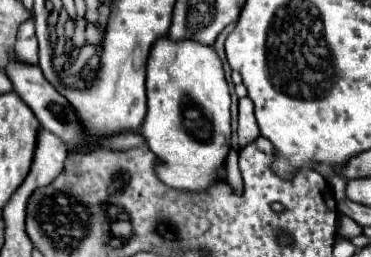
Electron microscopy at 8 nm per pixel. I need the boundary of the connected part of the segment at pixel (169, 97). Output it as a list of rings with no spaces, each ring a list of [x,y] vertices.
[[[170,36],[158,38],[150,50],[146,64],[146,90],[148,90],[148,112],[140,130],[142,134],[146,134],[148,148],[162,160],[162,166],[156,166],[156,174],[160,176],[162,182],[178,190],[198,192],[208,188],[210,182],[216,182],[220,178],[232,138],[230,92],[224,80],[222,62],[214,46],[196,42],[192,38],[186,40],[172,40]]]

